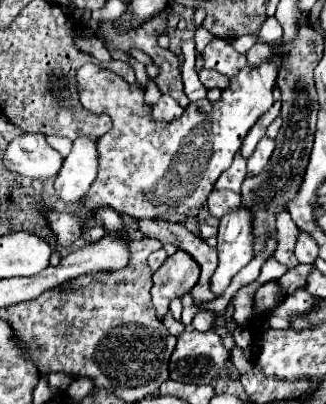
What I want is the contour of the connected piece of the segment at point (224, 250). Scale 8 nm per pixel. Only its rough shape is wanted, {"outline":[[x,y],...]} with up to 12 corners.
{"outline":[[243,205],[221,219],[219,265],[209,281],[221,297],[253,259],[253,213]]}

